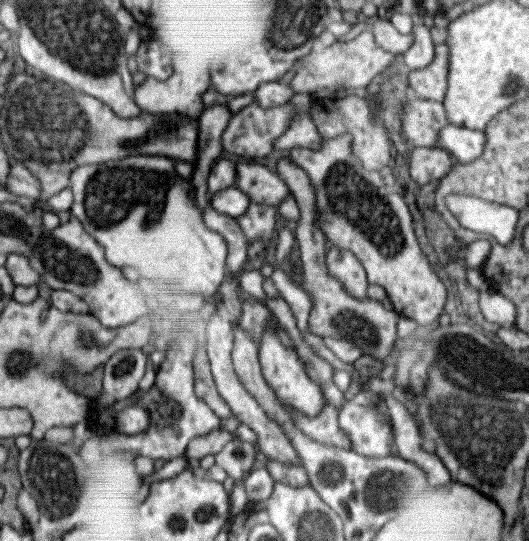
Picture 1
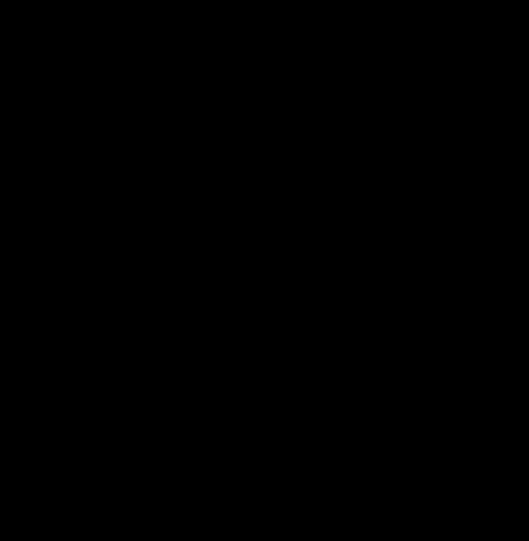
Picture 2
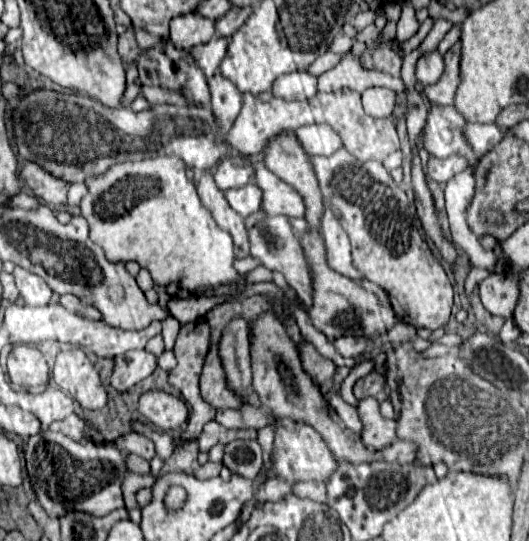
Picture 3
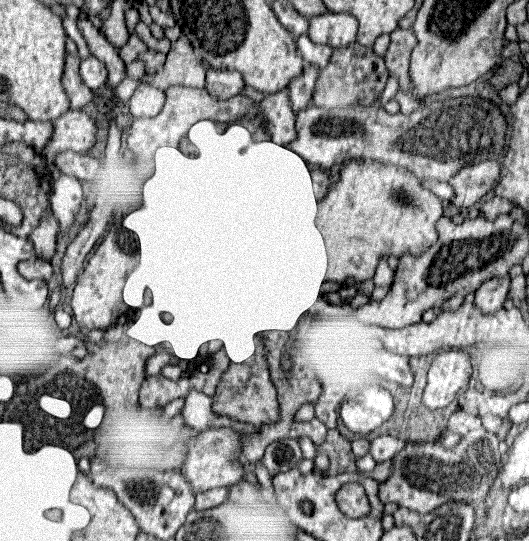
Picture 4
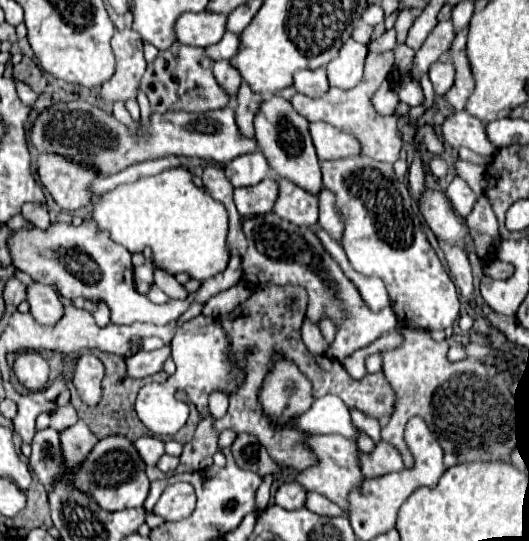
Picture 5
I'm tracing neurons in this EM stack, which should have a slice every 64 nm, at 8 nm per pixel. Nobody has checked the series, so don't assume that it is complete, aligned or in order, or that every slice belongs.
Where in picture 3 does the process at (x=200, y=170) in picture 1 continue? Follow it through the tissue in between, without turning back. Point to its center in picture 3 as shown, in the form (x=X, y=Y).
(x=225, y=102)

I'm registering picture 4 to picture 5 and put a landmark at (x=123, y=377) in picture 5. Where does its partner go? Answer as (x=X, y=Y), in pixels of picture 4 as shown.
(x=405, y=377)

